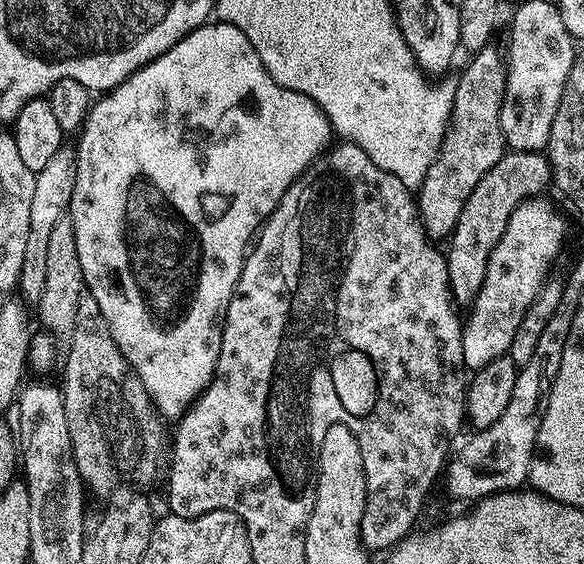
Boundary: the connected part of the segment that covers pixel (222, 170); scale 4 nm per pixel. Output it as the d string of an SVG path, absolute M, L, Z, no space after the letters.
M219 20L204 24L199 29L192 29L190 34L180 39L180 43L164 51L164 55L150 61L143 69L136 70L127 81L120 83L115 89L103 92L99 97L102 98L99 101L97 98L91 104L86 123L80 130L82 139L76 147L76 191L72 191L68 210L68 220L73 223L76 231L76 251L80 255L82 280L92 299L100 303L100 311L108 323L116 347L120 347L126 362L134 368L140 383L144 383L148 395L154 400L154 408L163 418L178 419L197 401L214 377L214 368L220 355L222 328L226 326L228 303L242 274L242 262L246 260L248 242L273 213L288 187L292 187L292 183L302 176L302 172L331 148L330 120L308 95L292 91L288 87L280 87L280 83L276 83L272 75L268 75L264 63L260 63L260 55L256 55L244 31L240 31L229 21Z

